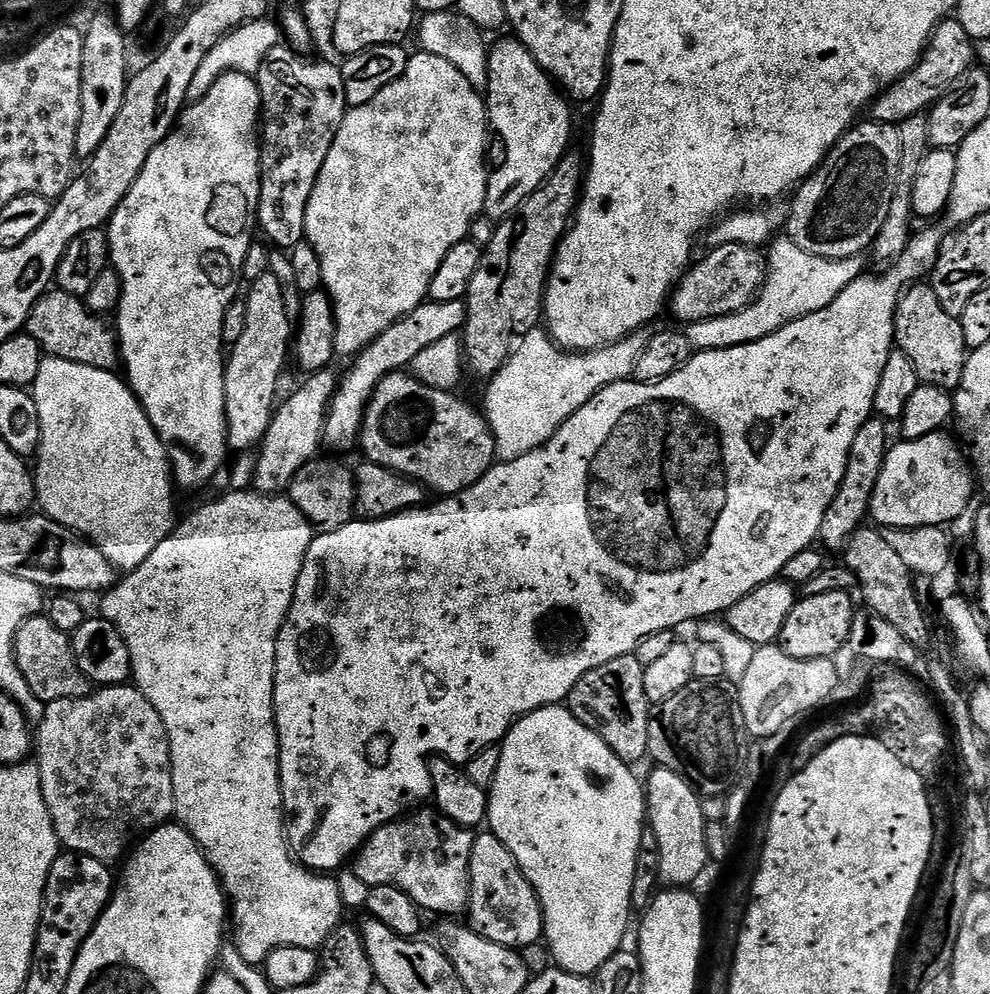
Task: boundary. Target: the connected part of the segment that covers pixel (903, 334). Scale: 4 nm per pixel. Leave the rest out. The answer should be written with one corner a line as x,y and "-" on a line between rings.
931,283
911,285
900,297
896,307
895,347
914,365
921,385
929,388
955,390
960,387
969,349
962,335
962,326
957,317
946,314
938,294
934,294

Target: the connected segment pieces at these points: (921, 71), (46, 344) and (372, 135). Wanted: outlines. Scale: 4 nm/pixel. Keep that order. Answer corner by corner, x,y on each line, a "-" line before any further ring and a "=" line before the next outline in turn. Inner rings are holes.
955,18
943,20
936,27
936,33
933,34
928,47
924,49
924,57
914,66
914,70
907,72
897,84
890,85
884,95
871,105
871,119
881,124
899,126
908,118
927,113
933,104
959,84
973,64
974,41
970,38
970,34
966,34
959,20
=
45,292
34,310
30,310
26,334
38,342
45,357
62,358
66,362
78,362
82,366
94,366
107,372
113,371
121,363
120,341
115,327
105,317
91,312
81,297
69,292
=
417,51
409,55
408,65
404,76
386,90
378,90
366,106
349,108
344,116
342,126
330,146
330,154
326,154
326,162
314,182
314,194
306,206
306,230
304,235
307,243
314,246
318,254
318,262
322,262
322,278
324,279
323,291
328,293
334,306
336,315
336,355
343,358
355,358
366,347
373,344
383,332
394,322
398,322
406,314
410,314
419,304
428,300
430,282
434,274
438,274
438,266
442,266
442,258
450,254
455,244
460,244
469,235
472,223
484,210
486,194
488,193
488,177
490,175
489,165
484,165
484,151
488,148
488,136
490,140
490,129
488,126
488,105
485,97
466,82
465,76
458,70
458,66
450,66
446,58
438,58
438,54

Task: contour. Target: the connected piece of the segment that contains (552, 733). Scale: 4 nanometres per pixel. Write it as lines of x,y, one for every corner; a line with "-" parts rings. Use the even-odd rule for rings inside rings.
545,704
544,707
534,710
530,715
520,717
504,737
499,745
499,750
498,774
494,774
494,782
491,788
487,789
487,827
502,841
506,850
510,850
510,854
514,854
514,862
518,862
522,874
526,874
530,886
534,886
534,890
538,894
544,915
544,940
549,952
552,953
555,967
575,976
591,977
599,972
603,964
614,953
621,951
623,944
620,943
623,942
624,935
628,932
628,919
634,915
632,887
634,886
640,843
646,827
645,785
642,783
641,777
639,780
632,773
635,771
624,761
619,760
614,754
614,750
610,750
610,746
606,746
606,742
602,742
602,738
598,738
598,734
594,734
594,730
582,726
582,722
578,722
578,718
574,718
571,710
560,704

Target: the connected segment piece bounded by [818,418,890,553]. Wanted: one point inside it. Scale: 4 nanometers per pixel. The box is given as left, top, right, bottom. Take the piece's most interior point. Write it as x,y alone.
845,515

